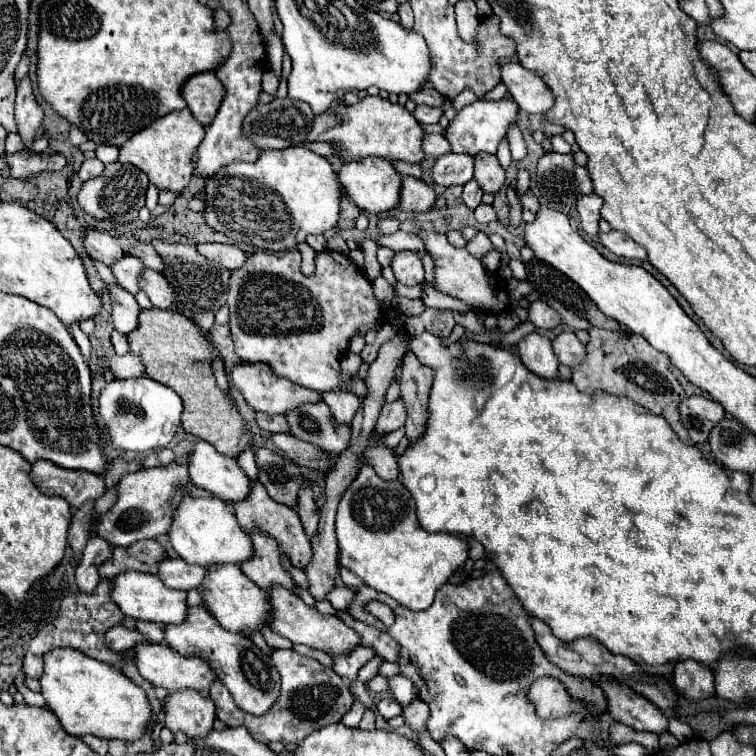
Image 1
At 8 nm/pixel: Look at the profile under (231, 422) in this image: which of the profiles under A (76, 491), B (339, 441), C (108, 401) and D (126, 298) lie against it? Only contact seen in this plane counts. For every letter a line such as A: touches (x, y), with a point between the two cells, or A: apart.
A: apart
B: apart
C: touches (169, 388)
D: touches (137, 323)

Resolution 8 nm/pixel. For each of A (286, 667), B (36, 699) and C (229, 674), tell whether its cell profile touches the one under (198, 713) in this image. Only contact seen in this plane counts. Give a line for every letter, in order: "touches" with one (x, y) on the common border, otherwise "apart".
A: touches (214, 704)
B: apart
C: apart

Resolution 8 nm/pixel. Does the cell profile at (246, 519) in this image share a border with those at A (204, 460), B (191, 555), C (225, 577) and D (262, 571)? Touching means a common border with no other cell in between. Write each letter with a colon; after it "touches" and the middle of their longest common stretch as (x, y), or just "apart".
A: touches (246, 496)
B: touches (237, 519)
C: apart
D: touches (270, 535)

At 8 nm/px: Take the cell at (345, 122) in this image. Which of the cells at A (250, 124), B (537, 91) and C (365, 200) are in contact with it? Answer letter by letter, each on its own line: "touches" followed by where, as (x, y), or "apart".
A: touches (310, 130)
B: apart
C: touches (368, 156)

